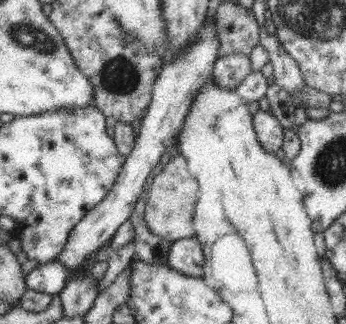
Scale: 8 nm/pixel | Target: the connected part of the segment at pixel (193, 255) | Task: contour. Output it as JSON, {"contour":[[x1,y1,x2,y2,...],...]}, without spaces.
{"contour":[[196,236,178,239,170,245,168,266,180,273,201,278,204,273,204,252]]}

